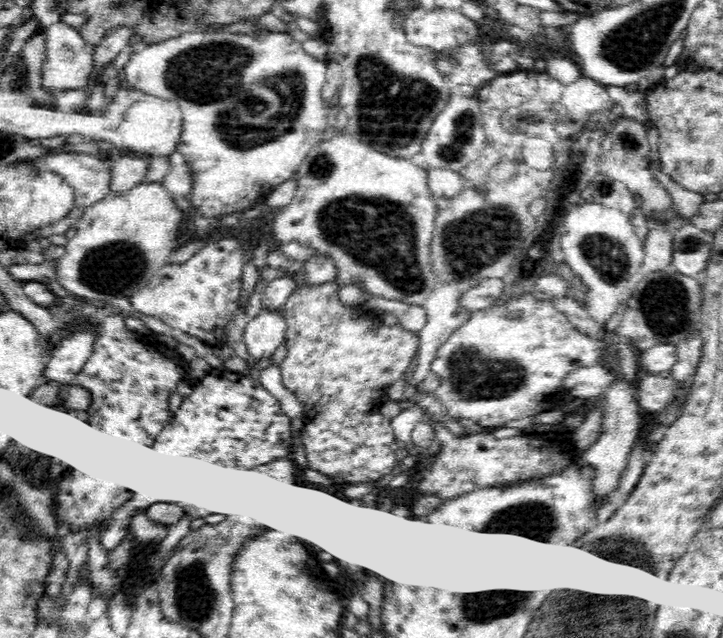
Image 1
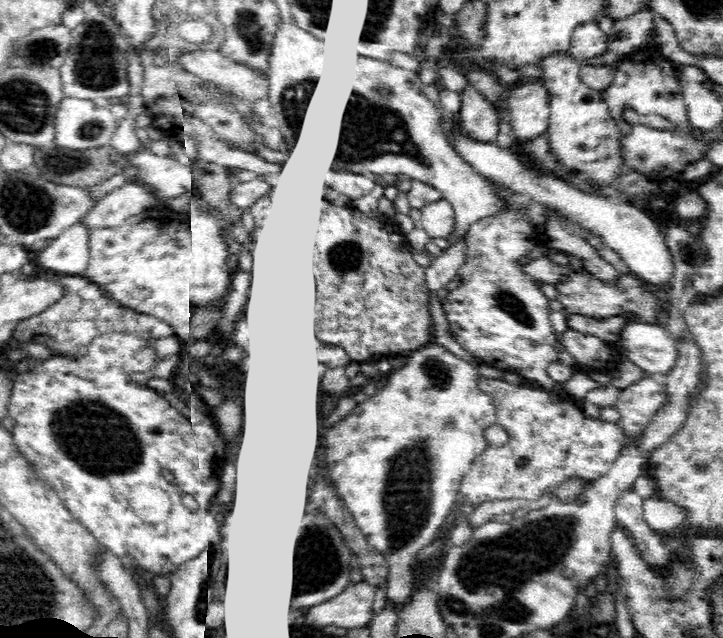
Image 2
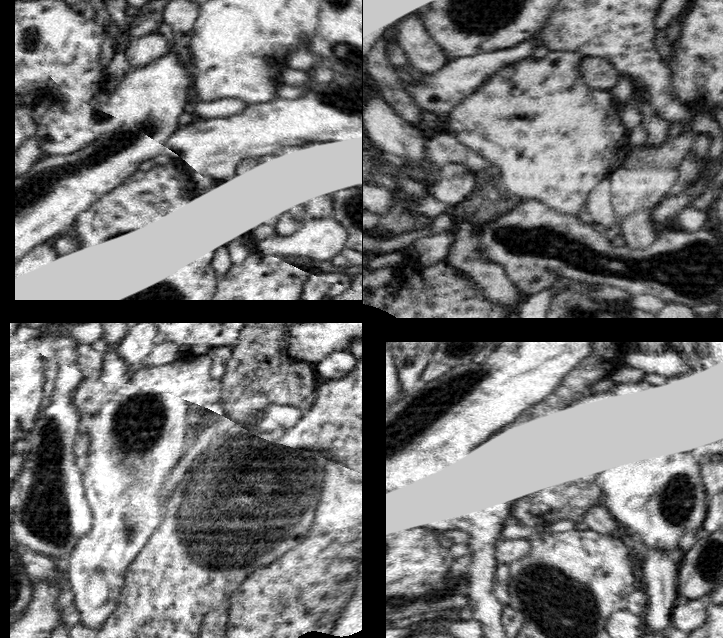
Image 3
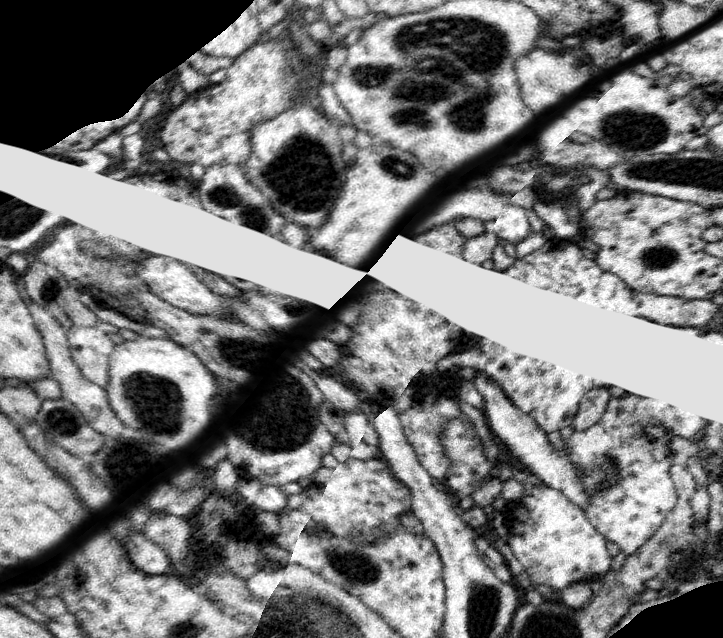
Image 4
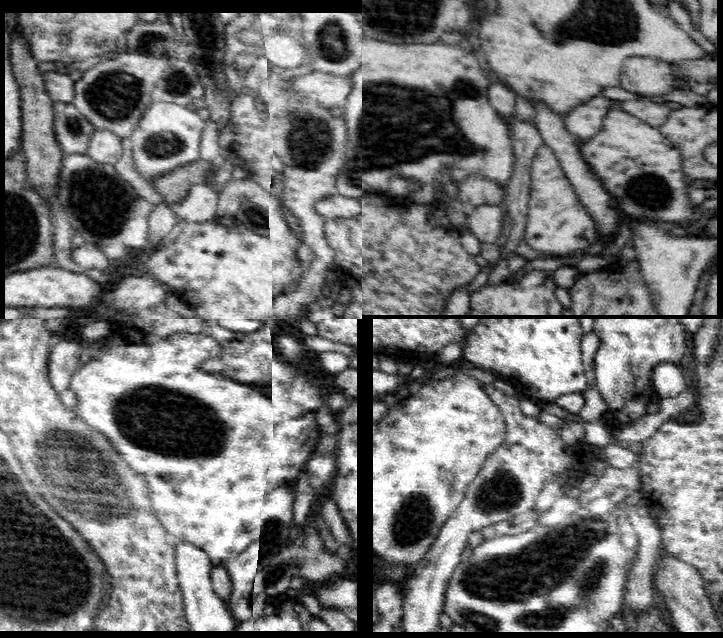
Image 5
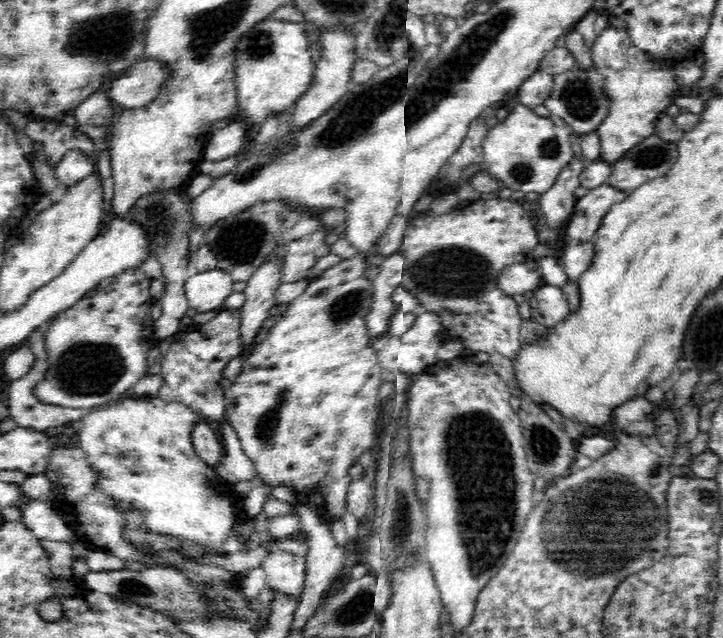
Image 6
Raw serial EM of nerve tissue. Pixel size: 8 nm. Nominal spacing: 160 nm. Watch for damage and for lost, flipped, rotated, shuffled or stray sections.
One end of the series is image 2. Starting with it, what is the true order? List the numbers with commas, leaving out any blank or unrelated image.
2, 5, 1, 4, 3, 6

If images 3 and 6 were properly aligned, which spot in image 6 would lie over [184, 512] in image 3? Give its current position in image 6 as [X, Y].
[541, 533]

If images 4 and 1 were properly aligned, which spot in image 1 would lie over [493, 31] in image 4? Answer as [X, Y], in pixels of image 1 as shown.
[187, 73]

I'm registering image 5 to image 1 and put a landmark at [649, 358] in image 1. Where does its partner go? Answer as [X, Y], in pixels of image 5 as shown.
[114, 256]

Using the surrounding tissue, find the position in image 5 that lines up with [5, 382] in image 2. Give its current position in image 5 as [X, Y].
[60, 365]

